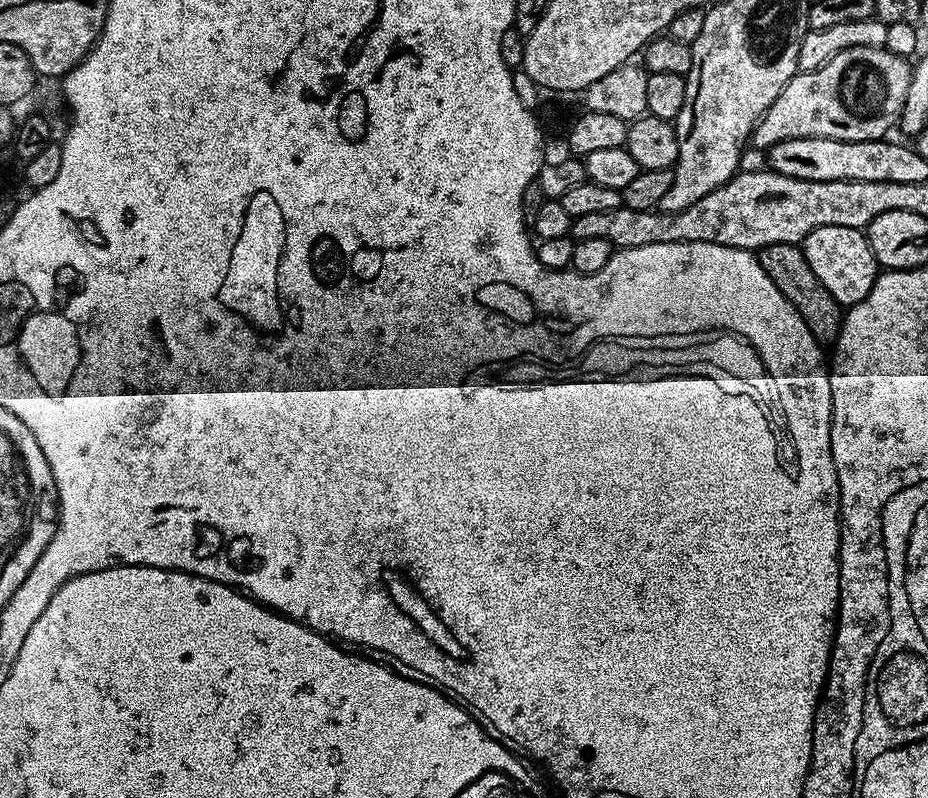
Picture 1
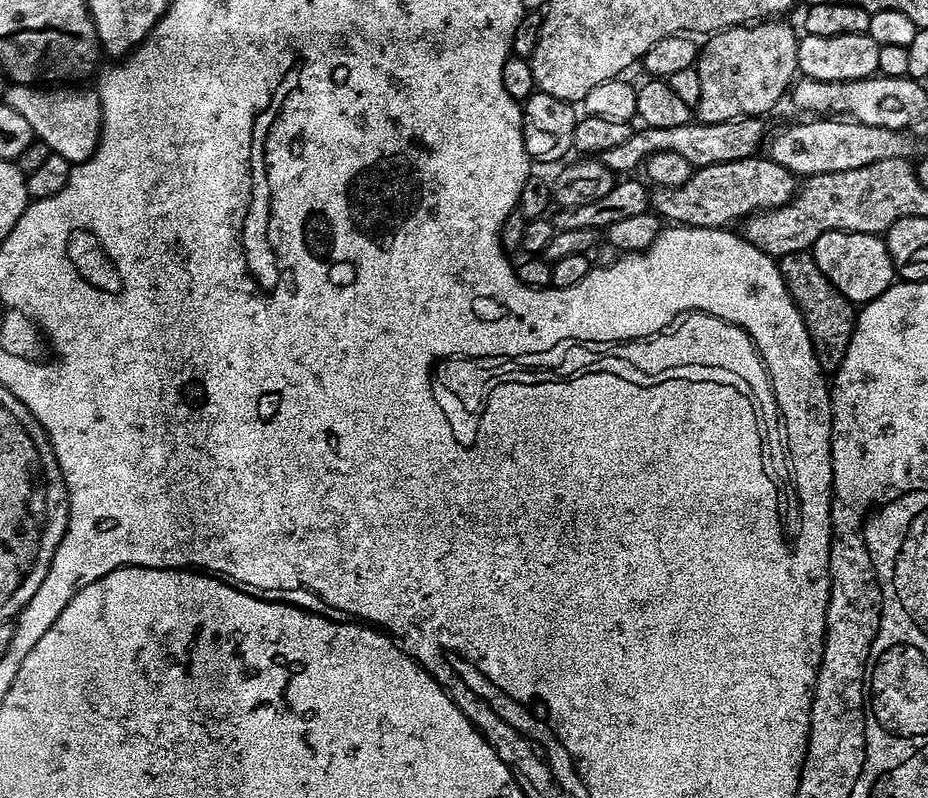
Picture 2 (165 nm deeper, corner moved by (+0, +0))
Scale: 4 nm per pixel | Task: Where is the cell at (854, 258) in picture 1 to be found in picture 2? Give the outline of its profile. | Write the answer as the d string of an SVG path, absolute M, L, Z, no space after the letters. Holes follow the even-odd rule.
M827 232L812 243L811 254L818 270L830 278L838 291L853 305L869 304L894 283L892 259L887 243L875 232Z

